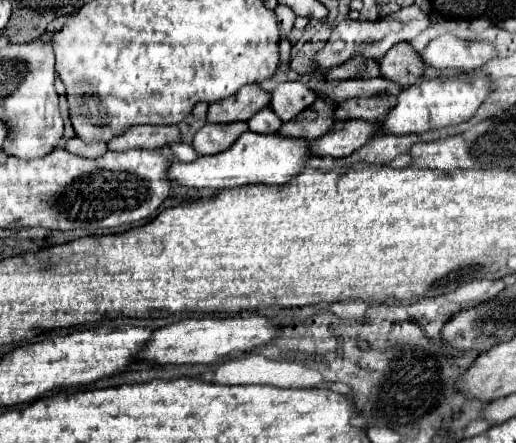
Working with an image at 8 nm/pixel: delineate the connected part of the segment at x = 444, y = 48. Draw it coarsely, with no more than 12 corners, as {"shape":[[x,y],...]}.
{"shape":[[454,35],[430,41],[426,67],[472,71],[494,59],[490,43]]}

